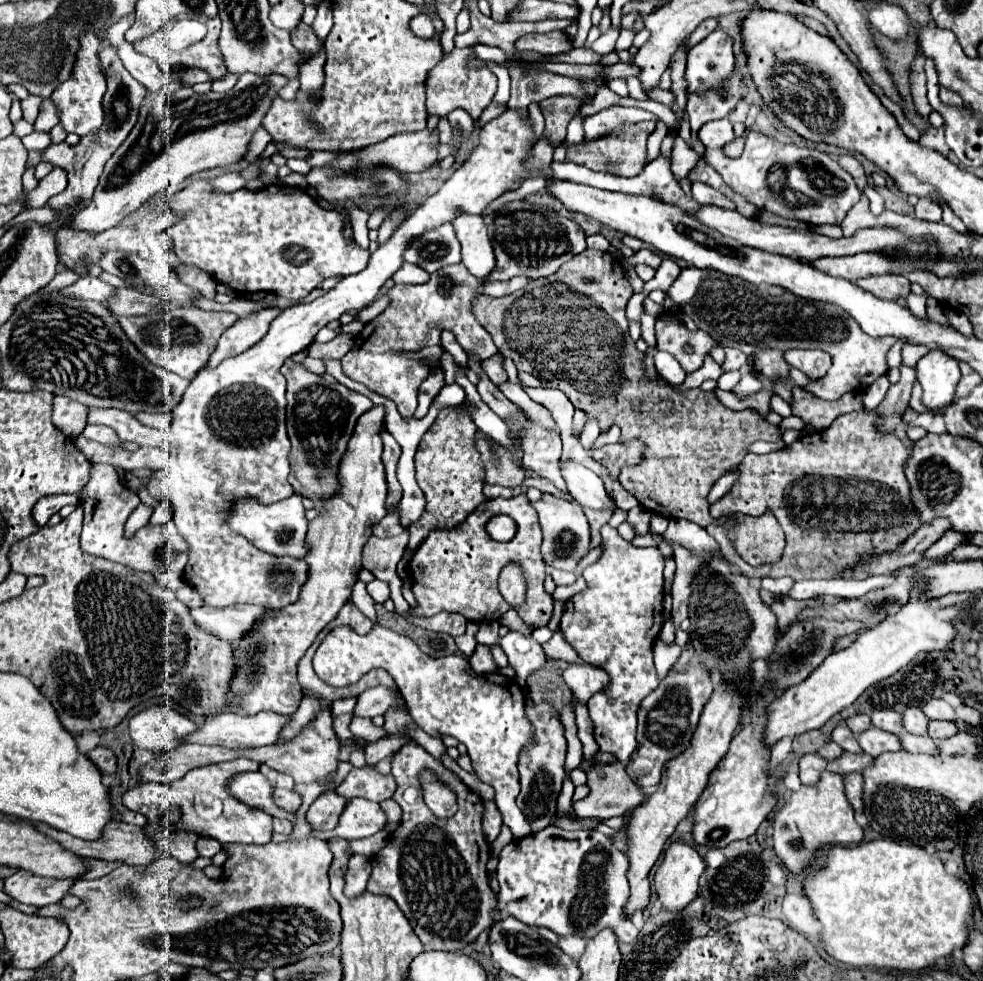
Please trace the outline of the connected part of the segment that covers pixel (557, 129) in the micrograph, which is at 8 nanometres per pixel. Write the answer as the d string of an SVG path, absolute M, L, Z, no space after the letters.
M556 96L540 102L542 114L546 118L546 130L550 138L556 138L556 144L560 144L566 138L566 126L576 116L578 108L582 106L582 100L574 96Z

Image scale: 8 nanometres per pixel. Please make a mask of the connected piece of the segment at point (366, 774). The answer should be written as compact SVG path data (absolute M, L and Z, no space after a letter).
M364 766L364 768L354 768L348 778L336 788L336 792L340 796L344 796L346 800L362 796L374 802L382 802L386 798L390 798L396 790L394 778L392 776L380 776L372 766Z

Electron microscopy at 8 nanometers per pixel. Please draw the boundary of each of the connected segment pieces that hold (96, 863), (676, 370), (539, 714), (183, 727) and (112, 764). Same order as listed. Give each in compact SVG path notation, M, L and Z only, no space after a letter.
M84 858L88 870L84 874L84 878L100 878L110 874L114 868L118 868L124 862L108 862L108 860L98 860L98 858Z
M656 352L654 354L654 362L656 362L656 368L658 368L658 374L670 382L670 384L680 384L684 382L686 378L686 372L680 368L680 364L676 362L676 358L672 358L670 354L666 352Z
M542 702L536 706L526 706L526 712L536 728L536 746L524 748L520 754L520 762L518 762L520 794L516 798L516 804L518 808L522 808L522 812L534 812L534 816L528 816L528 822L532 826L532 832L536 832L548 826L556 812L556 798L566 778L566 770L564 770L566 738L564 738L564 728L558 720L558 714L550 704Z
M160 704L134 714L128 726L134 746L150 752L172 750L172 746L182 744L184 734L190 734L196 728L196 724L184 714Z
M98 746L92 752L88 752L88 758L96 764L96 768L102 772L102 776L108 776L108 774L116 772L116 756L110 748Z

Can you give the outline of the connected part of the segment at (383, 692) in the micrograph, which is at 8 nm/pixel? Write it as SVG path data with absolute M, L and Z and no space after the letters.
M376 686L372 690L366 690L358 694L358 702L352 710L352 716L362 716L362 718L374 718L378 714L384 714L388 706L404 706L404 700L394 698L394 692L388 690L386 686Z

